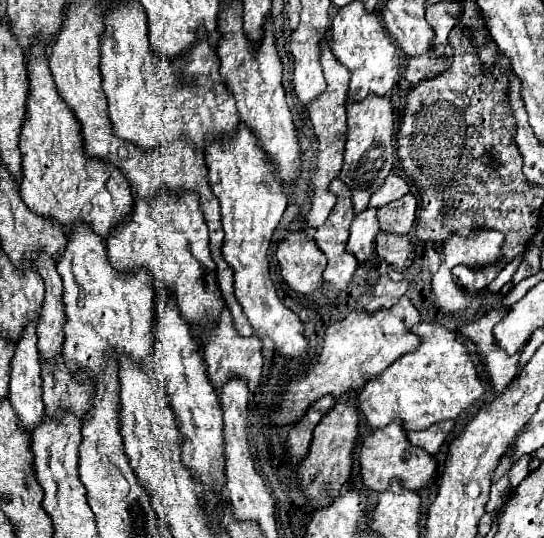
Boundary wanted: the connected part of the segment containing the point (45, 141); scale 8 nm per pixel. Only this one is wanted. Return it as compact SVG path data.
M37 39L27 51L29 95L25 123L21 125L21 199L35 213L51 217L65 227L77 219L91 225L91 229L107 239L113 225L125 221L133 209L133 195L129 181L107 159L89 157L83 149L81 123L61 99L47 61L47 41Z

